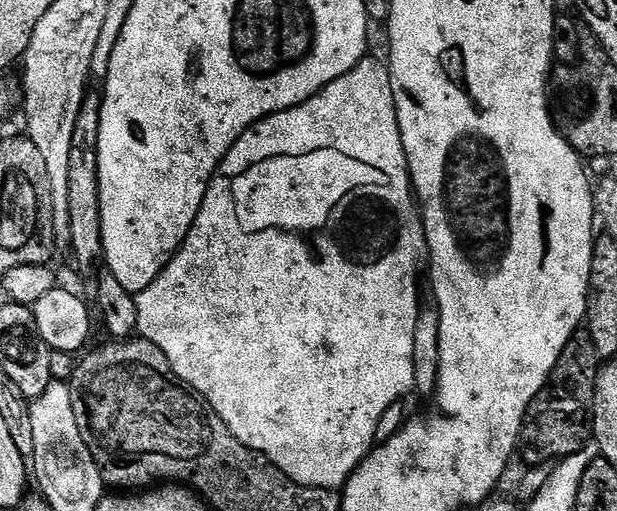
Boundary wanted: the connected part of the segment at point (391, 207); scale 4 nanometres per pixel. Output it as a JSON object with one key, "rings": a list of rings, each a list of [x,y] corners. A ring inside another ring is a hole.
{"rings":[[[367,58],[360,61],[352,70],[348,70],[348,74],[336,78],[336,82],[324,86],[324,90],[320,90],[315,96],[308,98],[300,106],[289,108],[283,112],[277,112],[271,116],[265,116],[263,120],[251,126],[244,135],[238,137],[238,140],[232,146],[232,150],[228,150],[228,154],[218,166],[218,171],[210,179],[206,197],[200,206],[200,214],[196,214],[196,222],[190,228],[188,235],[186,235],[186,240],[182,243],[182,247],[166,263],[166,269],[158,275],[156,282],[152,282],[150,288],[145,288],[143,292],[137,293],[137,335],[141,339],[160,346],[160,350],[166,355],[168,362],[172,362],[172,370],[176,370],[176,374],[180,379],[187,386],[193,388],[210,405],[211,410],[224,422],[224,426],[228,426],[228,430],[232,430],[232,434],[236,438],[240,438],[240,442],[244,442],[244,446],[248,446],[253,452],[258,452],[261,456],[267,456],[285,476],[292,478],[294,484],[312,486],[313,488],[341,490],[345,488],[346,482],[352,473],[360,467],[362,459],[375,447],[376,441],[374,436],[380,423],[380,418],[388,410],[388,406],[392,406],[393,403],[398,401],[405,401],[408,397],[406,395],[409,392],[413,393],[415,391],[414,347],[418,337],[418,310],[420,307],[420,299],[418,300],[418,263],[421,260],[423,263],[426,251],[426,227],[422,224],[420,205],[410,182],[410,167],[404,154],[404,142],[400,138],[400,126],[398,125],[398,115],[396,114],[396,98],[392,94],[390,69],[383,61],[381,64],[378,60]]]}

